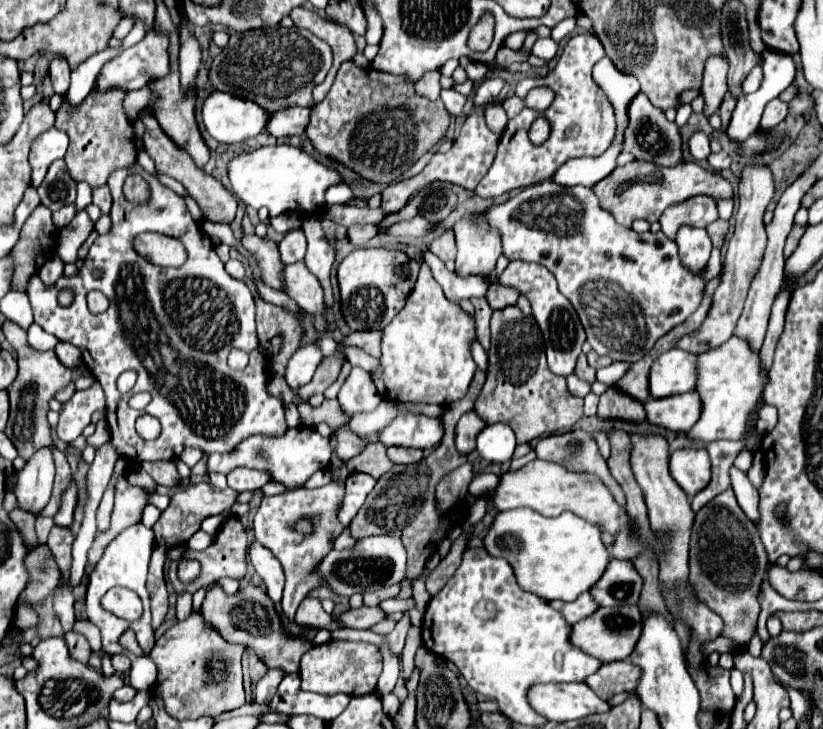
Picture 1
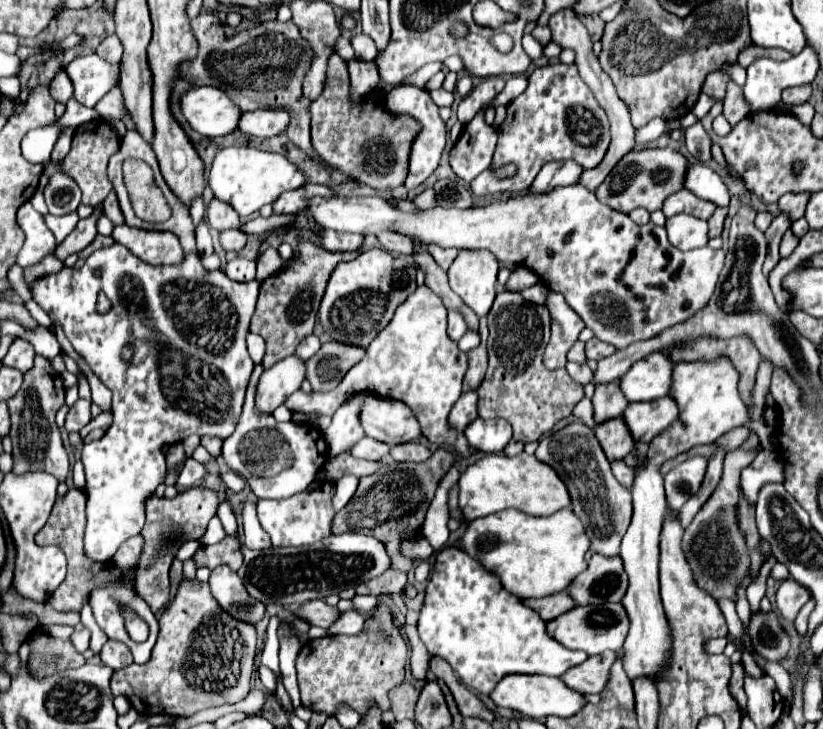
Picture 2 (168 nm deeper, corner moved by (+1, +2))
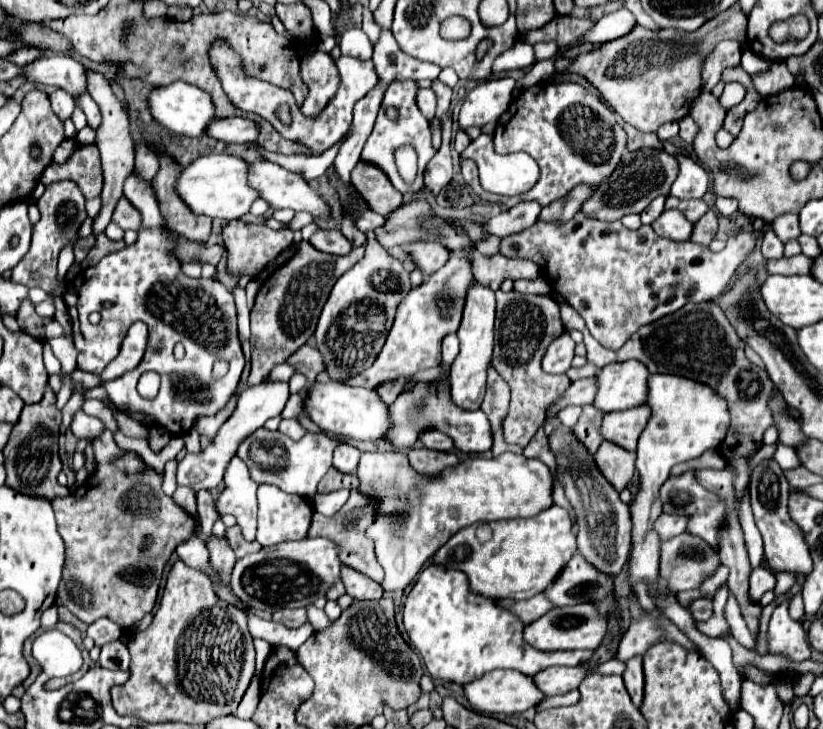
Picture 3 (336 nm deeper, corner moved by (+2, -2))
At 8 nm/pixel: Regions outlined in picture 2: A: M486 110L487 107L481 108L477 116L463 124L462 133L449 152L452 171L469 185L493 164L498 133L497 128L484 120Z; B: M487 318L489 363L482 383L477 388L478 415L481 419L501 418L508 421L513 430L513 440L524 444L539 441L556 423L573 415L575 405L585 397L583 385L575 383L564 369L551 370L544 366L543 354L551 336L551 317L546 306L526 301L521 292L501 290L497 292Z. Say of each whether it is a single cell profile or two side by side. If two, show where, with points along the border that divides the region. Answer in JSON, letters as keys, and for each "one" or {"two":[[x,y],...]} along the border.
{"A":"one","B":"one"}

